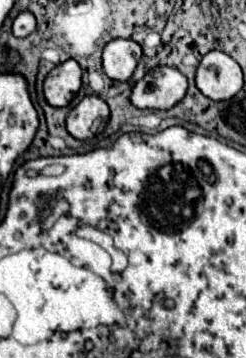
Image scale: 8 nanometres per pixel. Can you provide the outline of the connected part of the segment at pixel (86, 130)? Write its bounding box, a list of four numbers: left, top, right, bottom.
[67,95,109,139]

